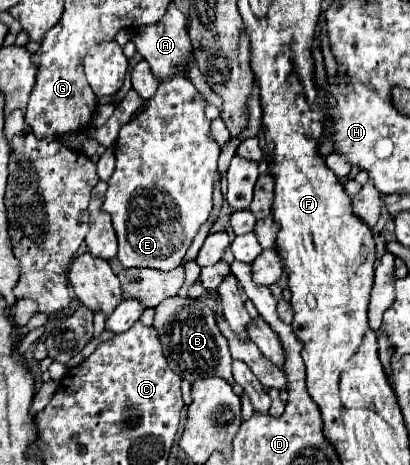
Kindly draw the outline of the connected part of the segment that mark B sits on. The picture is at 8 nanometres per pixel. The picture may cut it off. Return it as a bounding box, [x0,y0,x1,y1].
[153,298,243,394]

